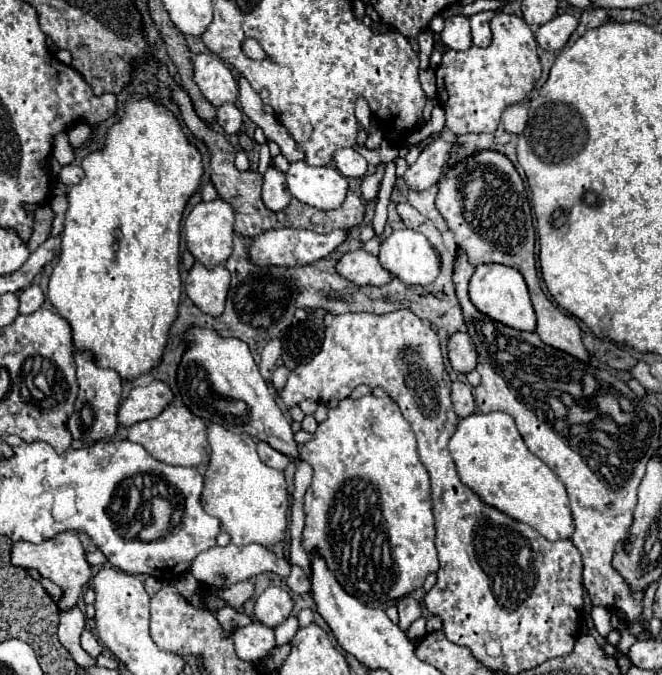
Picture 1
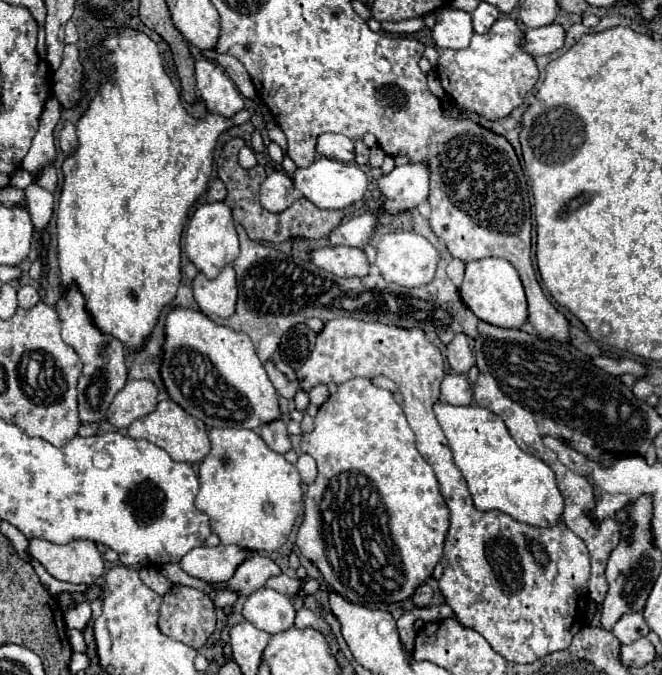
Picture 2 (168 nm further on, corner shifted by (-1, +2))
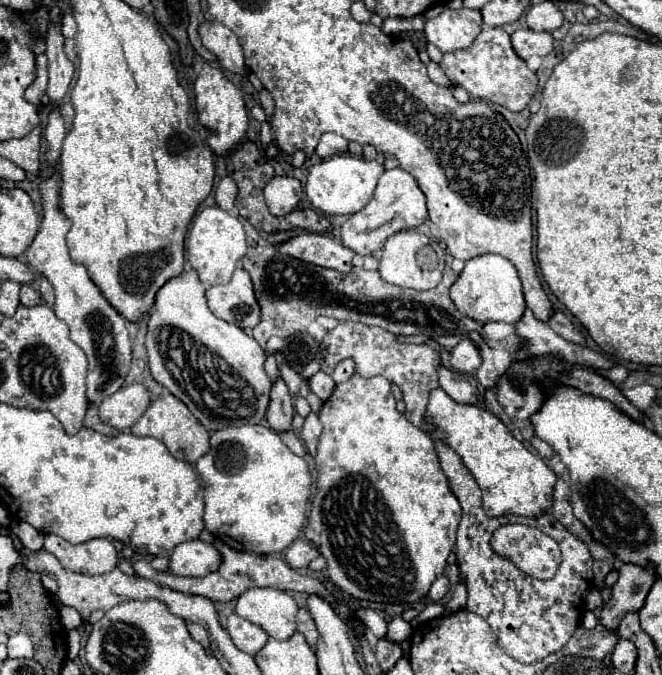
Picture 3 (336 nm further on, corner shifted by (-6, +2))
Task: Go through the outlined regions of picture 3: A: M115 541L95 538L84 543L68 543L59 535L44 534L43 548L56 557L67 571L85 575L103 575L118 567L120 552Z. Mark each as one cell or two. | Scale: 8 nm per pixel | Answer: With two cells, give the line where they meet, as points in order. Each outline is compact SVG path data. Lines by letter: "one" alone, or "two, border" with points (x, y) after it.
A: one

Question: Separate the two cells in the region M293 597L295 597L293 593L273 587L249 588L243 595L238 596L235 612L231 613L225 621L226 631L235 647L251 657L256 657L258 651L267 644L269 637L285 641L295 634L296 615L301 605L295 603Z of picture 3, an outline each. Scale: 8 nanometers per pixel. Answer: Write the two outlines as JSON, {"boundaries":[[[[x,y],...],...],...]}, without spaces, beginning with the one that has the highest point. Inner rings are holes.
{"boundaries":[[[[273,587],[249,588],[236,599],[235,613],[249,623],[262,627],[269,637],[278,639],[278,641],[285,641],[296,632],[296,615],[298,609],[301,608],[300,603],[295,603],[293,597],[295,597],[293,593]]],[[[235,612],[226,619],[225,626],[235,647],[251,657],[256,657],[258,651],[265,647],[269,639],[269,635],[265,633],[262,627],[249,623],[249,621],[236,615]]]]}

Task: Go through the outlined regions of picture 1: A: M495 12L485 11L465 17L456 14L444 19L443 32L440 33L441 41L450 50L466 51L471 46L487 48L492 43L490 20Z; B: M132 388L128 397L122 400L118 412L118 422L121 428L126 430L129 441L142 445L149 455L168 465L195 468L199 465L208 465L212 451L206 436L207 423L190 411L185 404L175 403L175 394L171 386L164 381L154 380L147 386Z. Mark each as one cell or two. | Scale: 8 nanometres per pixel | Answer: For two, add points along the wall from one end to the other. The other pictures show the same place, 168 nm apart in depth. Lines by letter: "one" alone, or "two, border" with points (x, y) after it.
A: two, border (469, 18), (470, 32), (472, 45)
B: two, border (174, 403), (170, 403), (153, 418), (140, 420), (125, 429)

